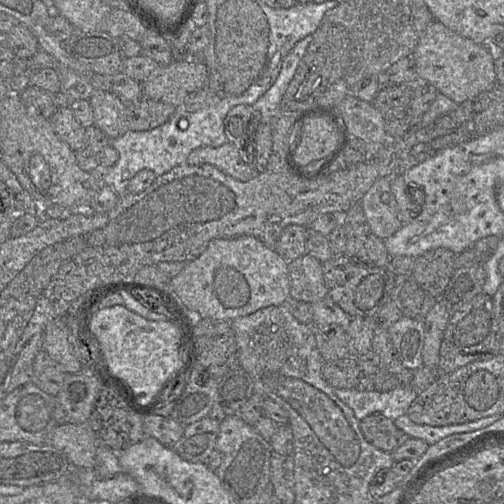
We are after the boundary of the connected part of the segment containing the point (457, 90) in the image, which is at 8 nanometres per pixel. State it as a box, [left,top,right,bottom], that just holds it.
[411,20,497,104]

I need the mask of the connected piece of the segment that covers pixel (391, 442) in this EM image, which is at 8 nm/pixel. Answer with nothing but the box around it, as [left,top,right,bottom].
[360,414,409,453]

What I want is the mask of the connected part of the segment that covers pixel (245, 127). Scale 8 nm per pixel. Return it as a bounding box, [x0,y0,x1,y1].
[224,105,262,159]

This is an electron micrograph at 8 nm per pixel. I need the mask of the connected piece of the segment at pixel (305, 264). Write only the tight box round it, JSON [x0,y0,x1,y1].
[288,254,328,303]

